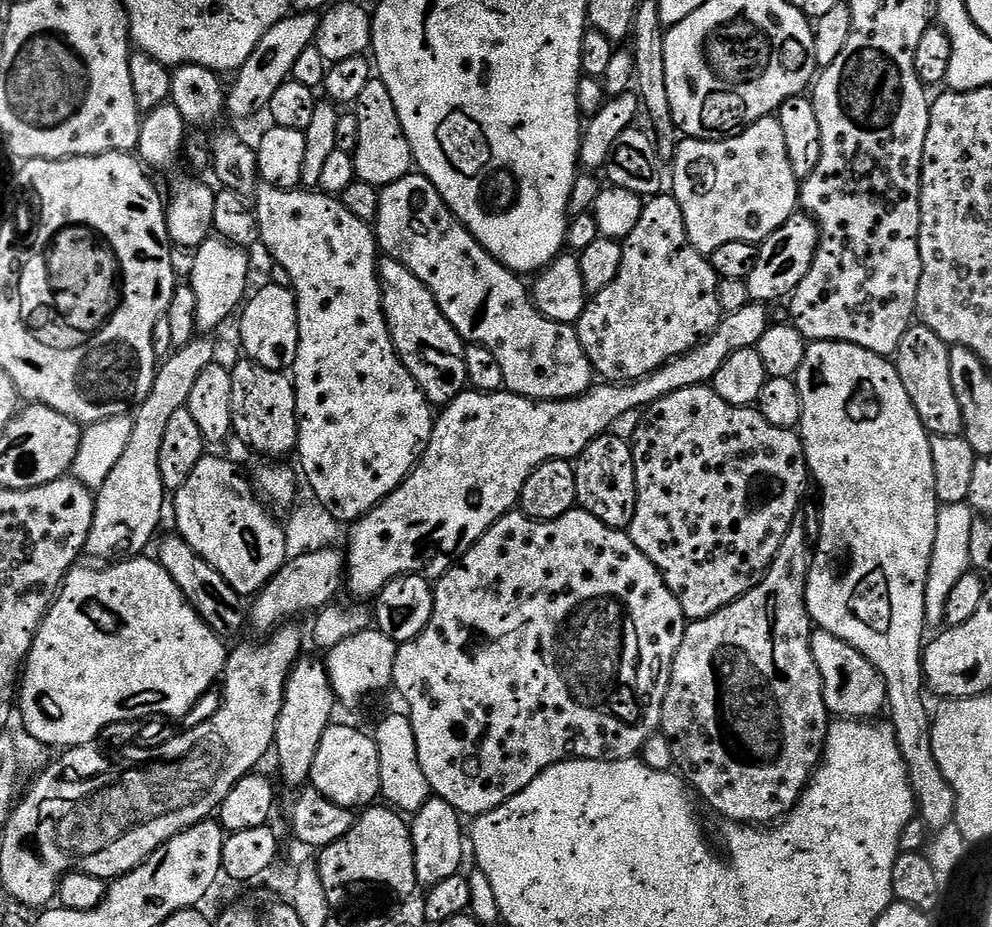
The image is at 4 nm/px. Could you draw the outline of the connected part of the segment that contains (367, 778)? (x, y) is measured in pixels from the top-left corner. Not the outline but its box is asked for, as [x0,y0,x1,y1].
[311,723,381,809]

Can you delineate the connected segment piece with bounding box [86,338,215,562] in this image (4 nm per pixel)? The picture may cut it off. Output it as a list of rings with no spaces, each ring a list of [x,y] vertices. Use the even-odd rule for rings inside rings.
[[[194,338],[186,346],[175,349],[167,360],[157,367],[154,386],[150,386],[150,394],[141,404],[137,404],[132,416],[132,429],[130,430],[130,442],[126,442],[126,450],[122,458],[110,470],[106,482],[102,482],[100,488],[95,489],[94,518],[90,526],[88,543],[86,545],[87,555],[92,555],[96,562],[119,562],[139,557],[148,548],[148,543],[157,539],[161,531],[160,519],[164,516],[164,483],[162,482],[162,470],[158,467],[158,454],[162,450],[162,437],[166,435],[166,425],[174,414],[174,410],[182,410],[188,407],[190,393],[194,391],[194,382],[198,382],[198,374],[206,370],[206,366],[213,364],[215,339]]]

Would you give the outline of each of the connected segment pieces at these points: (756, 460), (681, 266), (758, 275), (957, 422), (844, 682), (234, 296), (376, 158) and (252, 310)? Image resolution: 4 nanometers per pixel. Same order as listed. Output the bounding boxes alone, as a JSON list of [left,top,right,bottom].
[[626,386,810,621],[574,194,722,382],[748,214,820,302],[894,323,964,436],[812,630,888,720],[188,236,250,334],[354,78,413,186],[240,284,298,372]]

